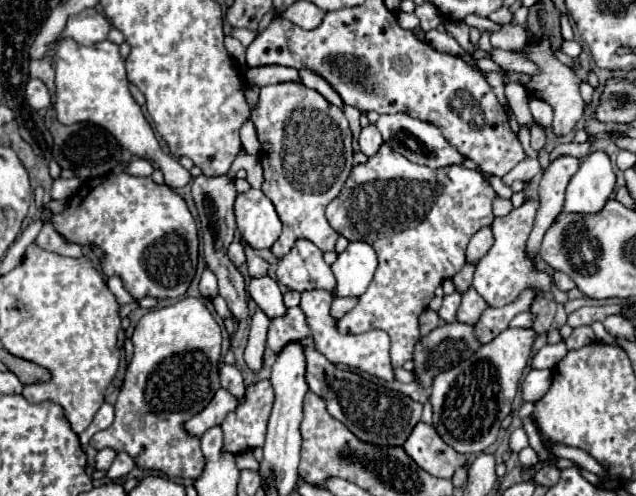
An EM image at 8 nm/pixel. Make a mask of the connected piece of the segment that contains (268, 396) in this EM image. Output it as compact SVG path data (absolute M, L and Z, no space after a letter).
M257 381L249 385L245 403L229 413L221 423L225 433L225 449L237 455L245 449L261 447L261 441L265 441L271 405L273 387L269 381Z

